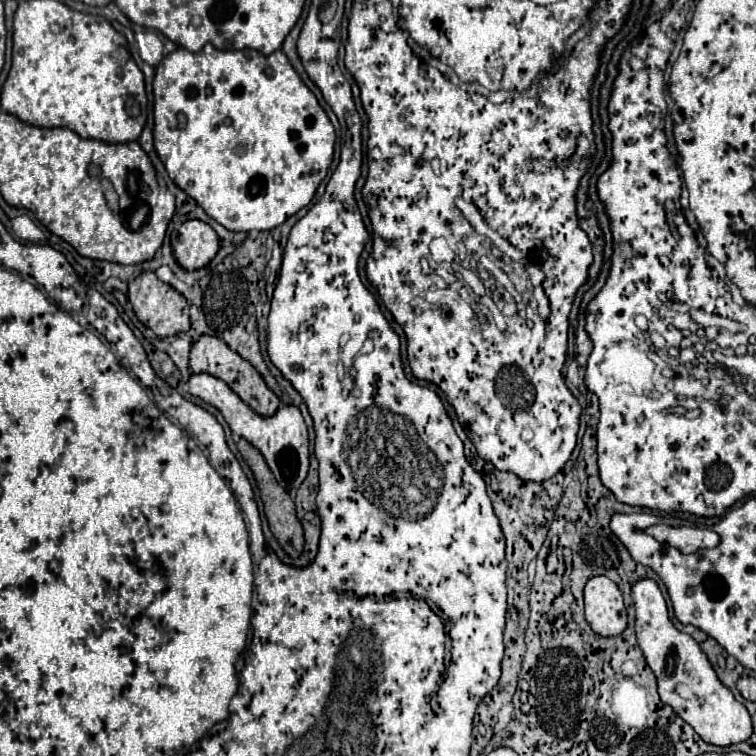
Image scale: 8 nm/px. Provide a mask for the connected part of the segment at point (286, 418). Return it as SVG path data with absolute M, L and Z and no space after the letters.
M192 374L188 380L188 386L190 386L190 394L200 396L204 402L216 406L222 412L222 416L228 422L232 432L246 438L252 446L256 446L262 452L272 474L276 476L278 484L284 490L296 490L304 482L306 472L308 472L308 454L310 452L308 452L308 428L306 428L306 422L304 422L298 406L294 406L294 404L282 406L272 416L260 416L246 402L242 402L240 396L226 382L222 382L220 378L212 376L212 374Z

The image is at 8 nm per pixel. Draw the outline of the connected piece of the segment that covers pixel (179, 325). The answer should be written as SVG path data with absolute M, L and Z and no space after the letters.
M142 272L140 276L132 278L128 282L128 300L134 306L134 312L138 316L138 320L142 324L146 324L148 328L154 330L156 336L166 338L166 336L176 336L180 332L188 332L190 330L190 316L188 316L188 300L176 292L172 286L168 286L166 282L160 282L158 276L154 272Z

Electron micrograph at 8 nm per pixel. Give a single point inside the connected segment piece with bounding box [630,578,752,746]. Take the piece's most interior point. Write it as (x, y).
(719, 718)

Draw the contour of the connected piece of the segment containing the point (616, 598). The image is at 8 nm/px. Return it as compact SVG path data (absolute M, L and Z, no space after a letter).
M594 576L584 588L586 620L600 636L616 636L626 628L626 606L622 592L606 576Z

